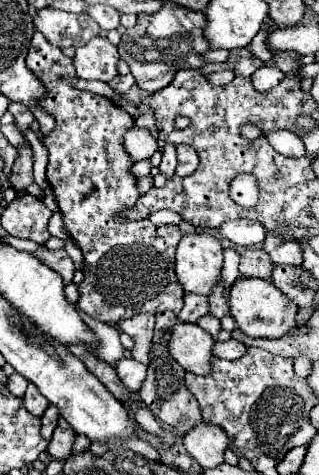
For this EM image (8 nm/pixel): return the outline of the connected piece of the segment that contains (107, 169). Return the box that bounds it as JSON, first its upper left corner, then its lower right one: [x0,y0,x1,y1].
[26,32,184,324]

